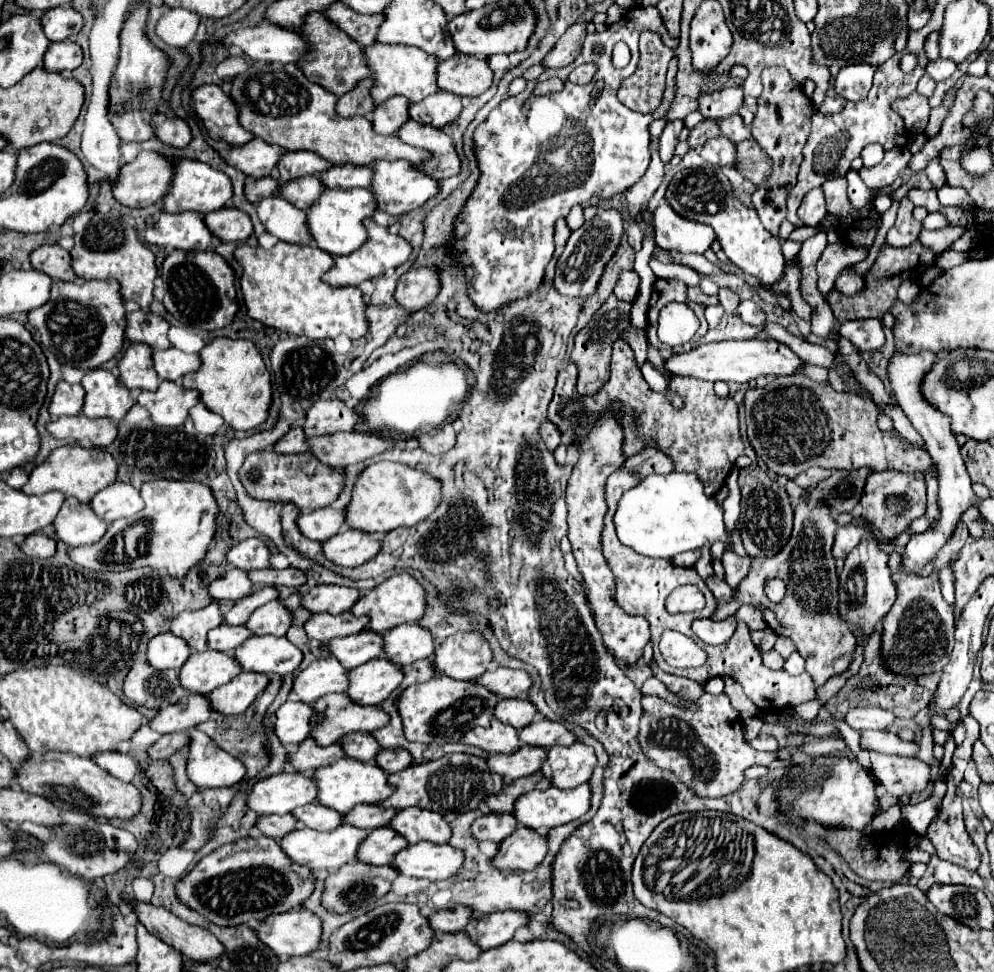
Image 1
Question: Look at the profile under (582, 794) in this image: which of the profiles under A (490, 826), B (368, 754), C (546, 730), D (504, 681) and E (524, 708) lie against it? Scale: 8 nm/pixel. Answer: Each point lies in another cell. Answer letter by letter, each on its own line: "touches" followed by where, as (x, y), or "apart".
A: touches (516, 818)
B: apart
C: apart
D: apart
E: apart

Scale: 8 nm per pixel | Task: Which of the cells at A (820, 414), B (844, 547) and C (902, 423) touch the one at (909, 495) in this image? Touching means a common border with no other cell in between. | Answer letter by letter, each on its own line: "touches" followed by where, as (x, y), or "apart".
A: touches (900, 471)
B: touches (866, 525)
C: apart

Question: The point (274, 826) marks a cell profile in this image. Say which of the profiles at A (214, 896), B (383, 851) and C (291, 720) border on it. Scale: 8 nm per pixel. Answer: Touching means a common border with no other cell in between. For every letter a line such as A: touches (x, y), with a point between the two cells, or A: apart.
A: touches (269, 836)
B: apart
C: apart

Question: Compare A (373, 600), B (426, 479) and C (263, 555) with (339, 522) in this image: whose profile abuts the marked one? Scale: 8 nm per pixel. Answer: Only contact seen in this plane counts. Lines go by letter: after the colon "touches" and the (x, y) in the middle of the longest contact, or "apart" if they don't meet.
A: apart
B: touches (345, 518)
C: apart

